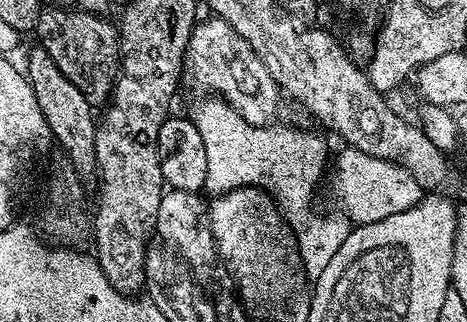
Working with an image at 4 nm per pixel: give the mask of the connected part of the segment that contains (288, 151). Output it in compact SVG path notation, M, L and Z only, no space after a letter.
M204 99L208 100L196 105L190 118L198 128L206 151L205 191L219 196L245 186L264 184L268 178L278 181L276 200L279 209L294 233L305 275L315 282L352 229L347 217L322 216L312 206L314 172L330 160L325 138L310 130L295 132L281 122L264 127L251 125L224 100Z

